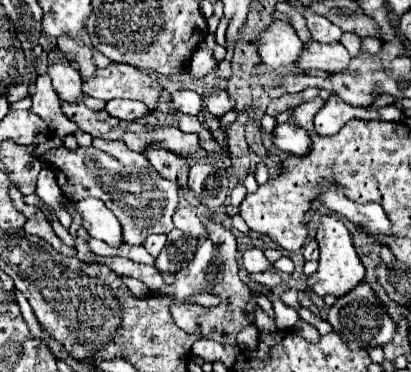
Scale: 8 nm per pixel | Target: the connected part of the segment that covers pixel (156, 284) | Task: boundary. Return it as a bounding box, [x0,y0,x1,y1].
[96,222,258,344]

